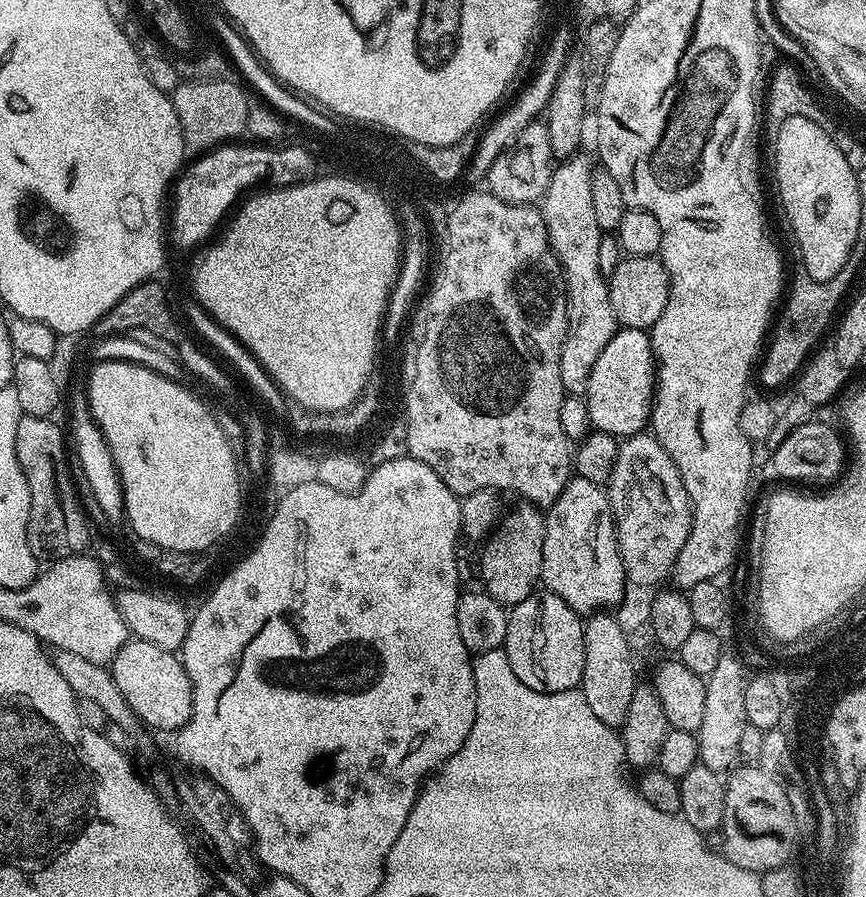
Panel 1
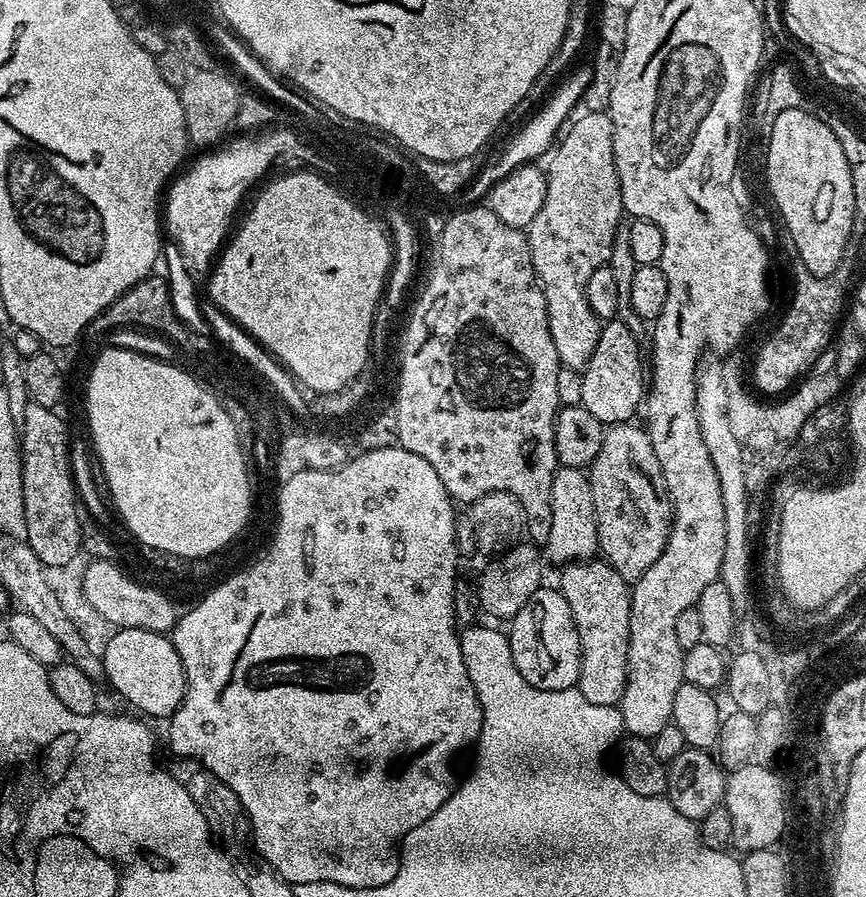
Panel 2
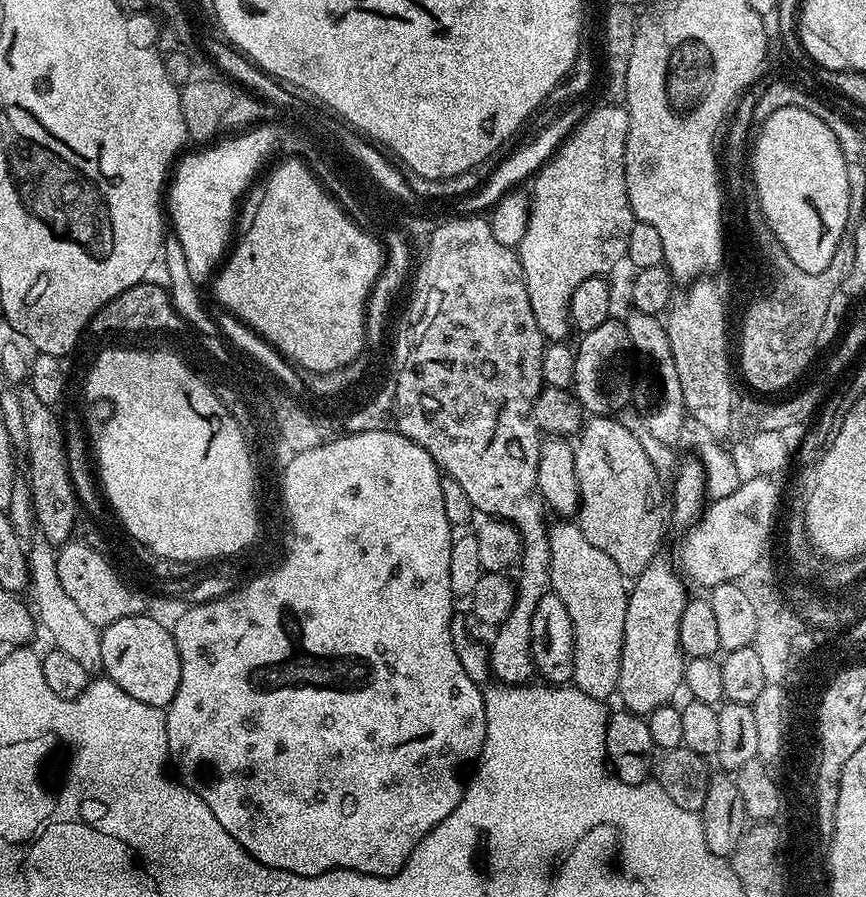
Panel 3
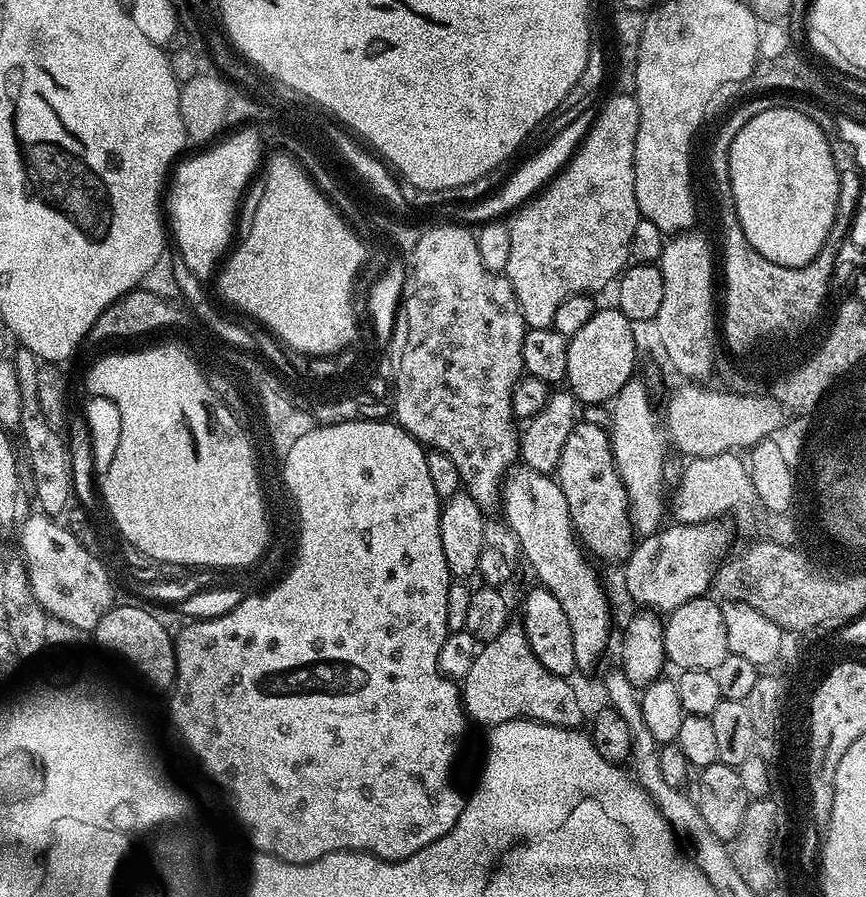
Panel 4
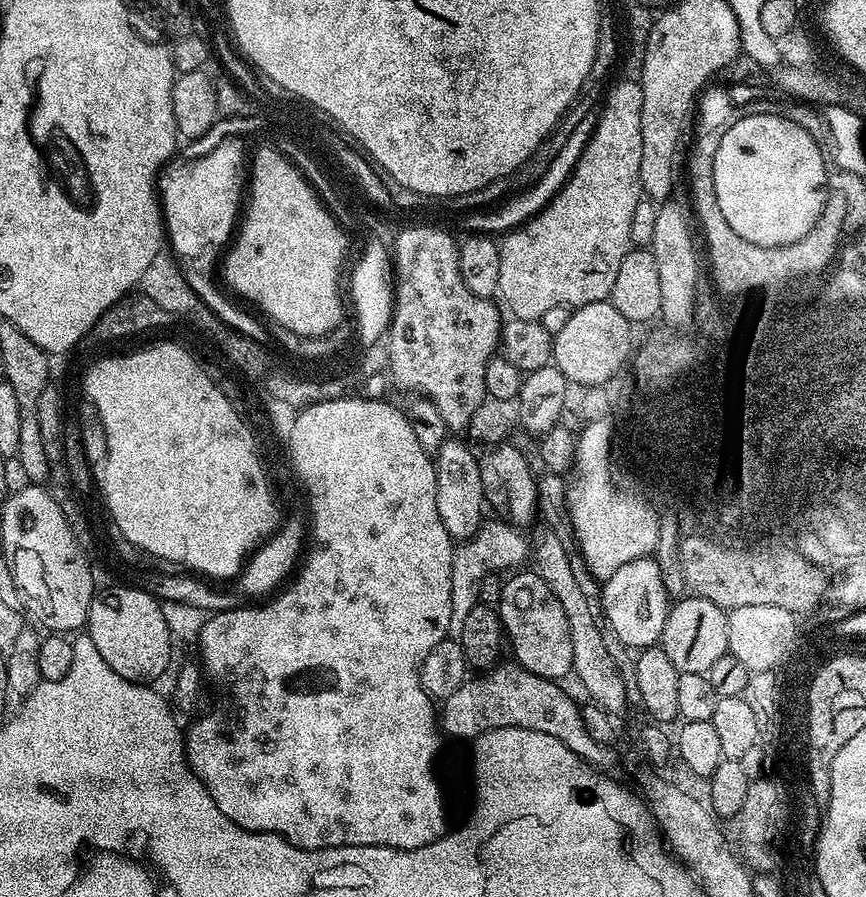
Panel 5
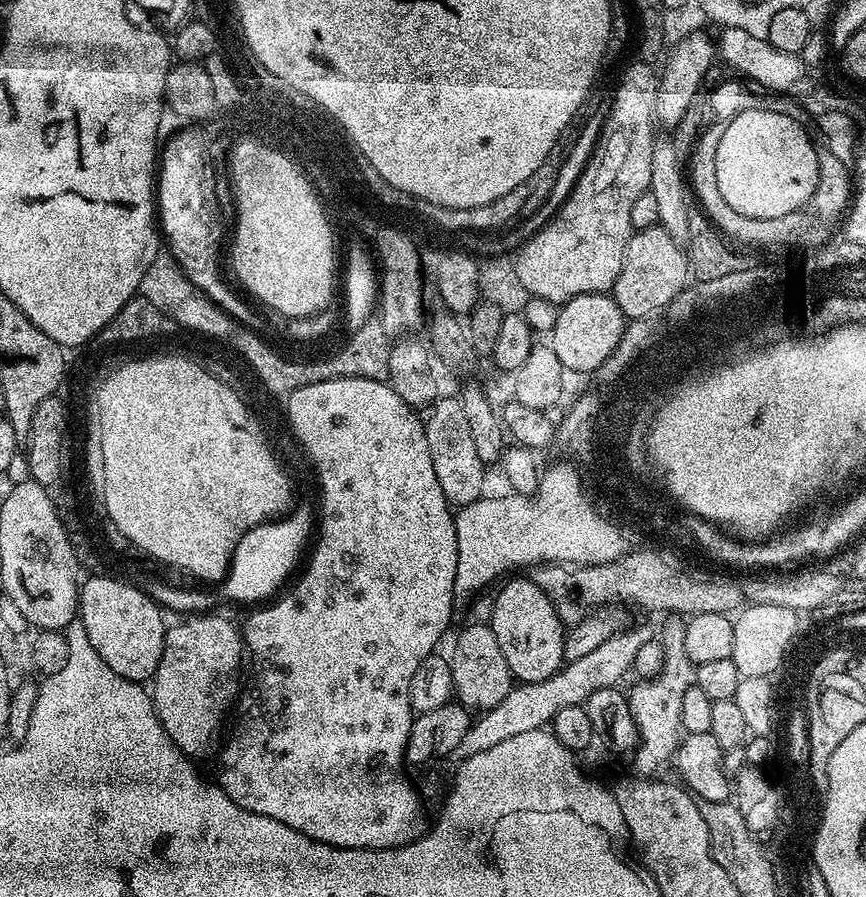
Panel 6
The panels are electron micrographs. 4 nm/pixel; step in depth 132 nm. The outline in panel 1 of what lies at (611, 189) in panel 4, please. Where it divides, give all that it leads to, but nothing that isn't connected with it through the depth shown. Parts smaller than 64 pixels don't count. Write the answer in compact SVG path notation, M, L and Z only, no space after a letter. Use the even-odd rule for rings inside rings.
M577 154L555 165L542 201L548 237L552 240L552 249L556 252L557 258L564 265L564 281L568 287L568 333L566 342L562 346L560 377L565 393L569 396L584 396L587 393L590 370L594 370L594 362L598 362L598 354L606 350L606 342L610 342L610 338L614 338L614 334L618 331L614 306L610 306L608 281L602 274L602 270L598 270L598 246L602 233L598 214L594 210L594 190L592 189L594 165L591 158L584 155Z

